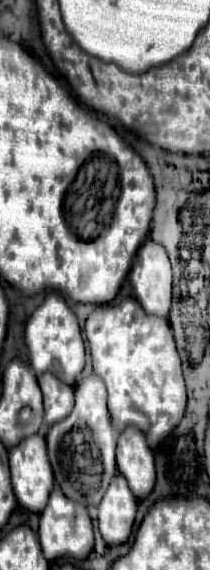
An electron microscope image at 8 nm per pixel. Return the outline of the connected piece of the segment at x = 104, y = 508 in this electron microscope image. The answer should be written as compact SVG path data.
M114 475L104 499L98 505L98 529L108 545L124 543L134 525L136 497L132 495L124 475Z

